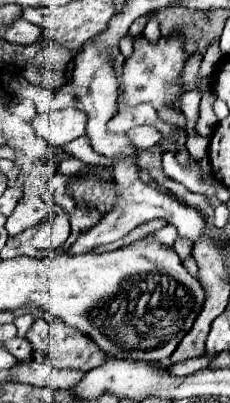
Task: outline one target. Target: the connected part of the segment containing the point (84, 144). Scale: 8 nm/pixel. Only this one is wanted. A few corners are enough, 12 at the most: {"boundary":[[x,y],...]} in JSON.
{"boundary":[[88,137],[66,143],[62,149],[88,165],[112,165],[92,151]]}

